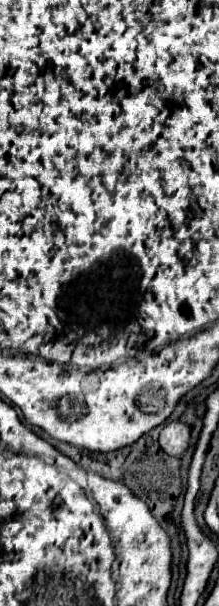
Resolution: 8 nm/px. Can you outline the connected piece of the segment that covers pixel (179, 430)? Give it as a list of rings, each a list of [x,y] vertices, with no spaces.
[[[183,422],[165,424],[159,436],[159,444],[165,450],[165,454],[177,456],[177,458],[183,456],[183,452],[189,448],[189,440],[191,440],[191,432],[189,432],[189,426]]]

